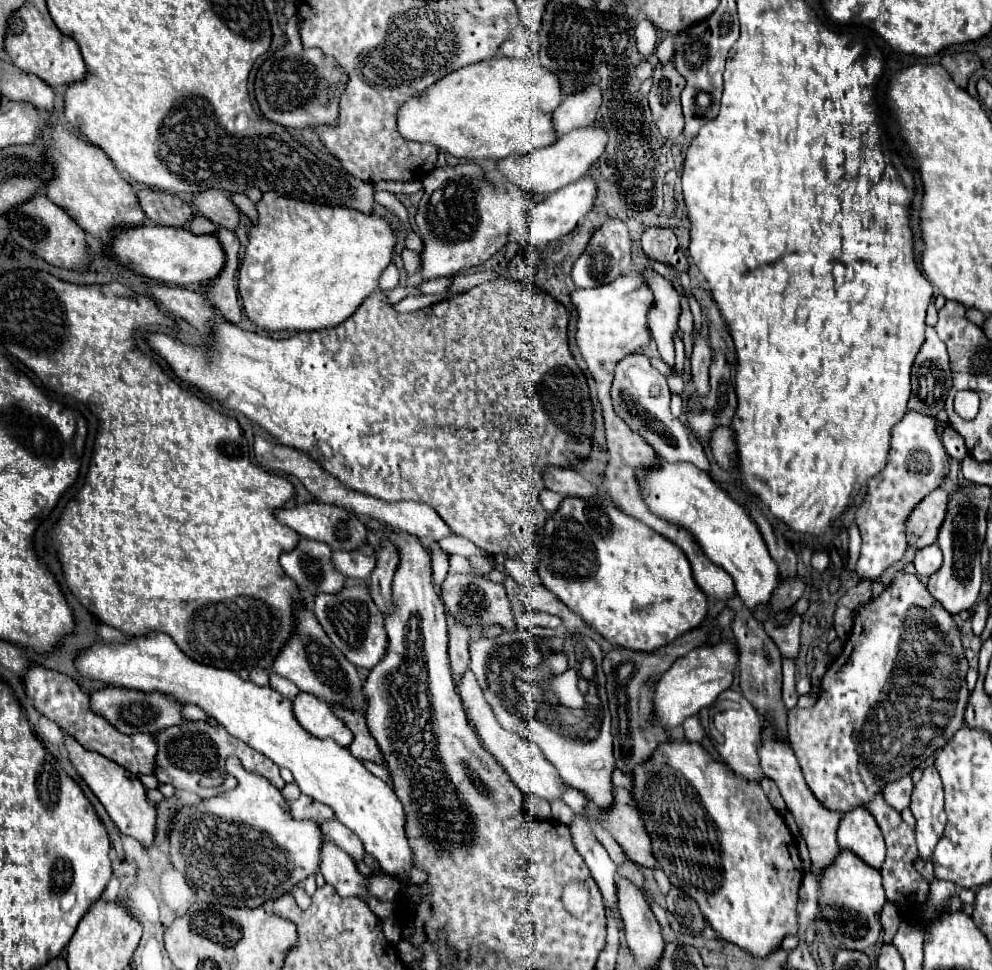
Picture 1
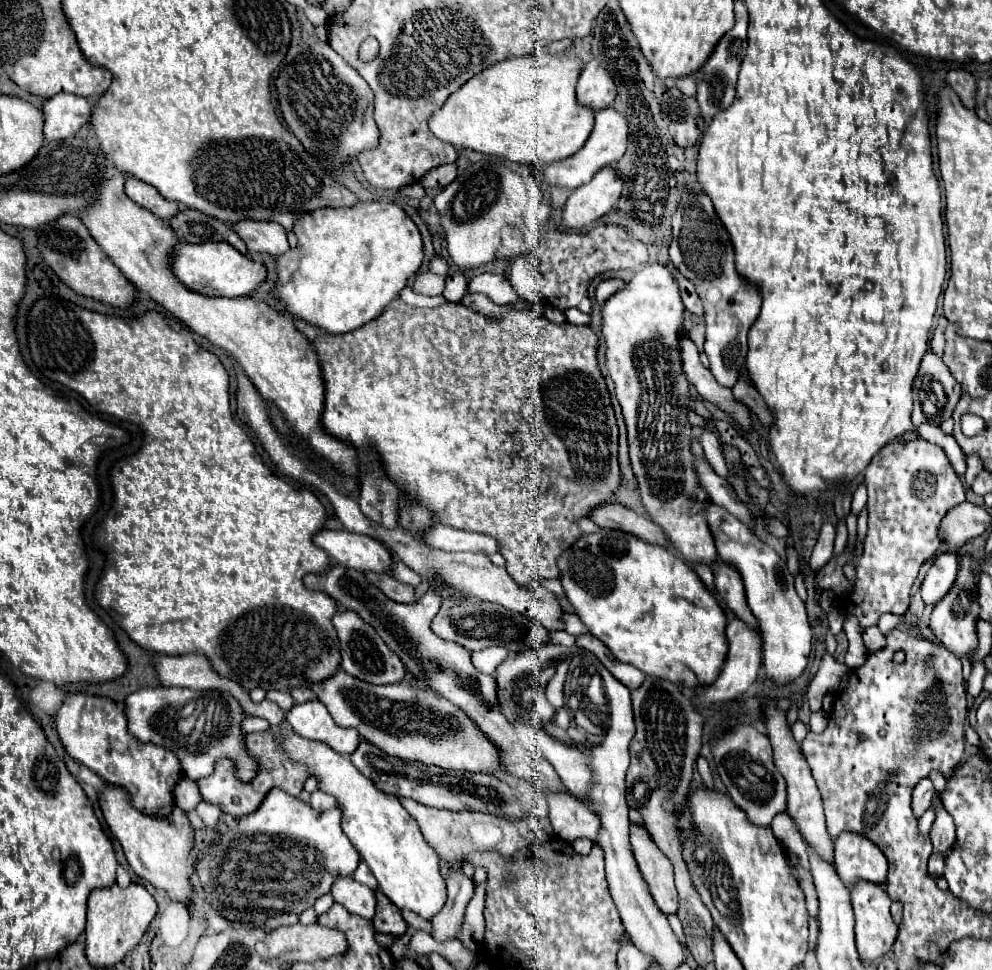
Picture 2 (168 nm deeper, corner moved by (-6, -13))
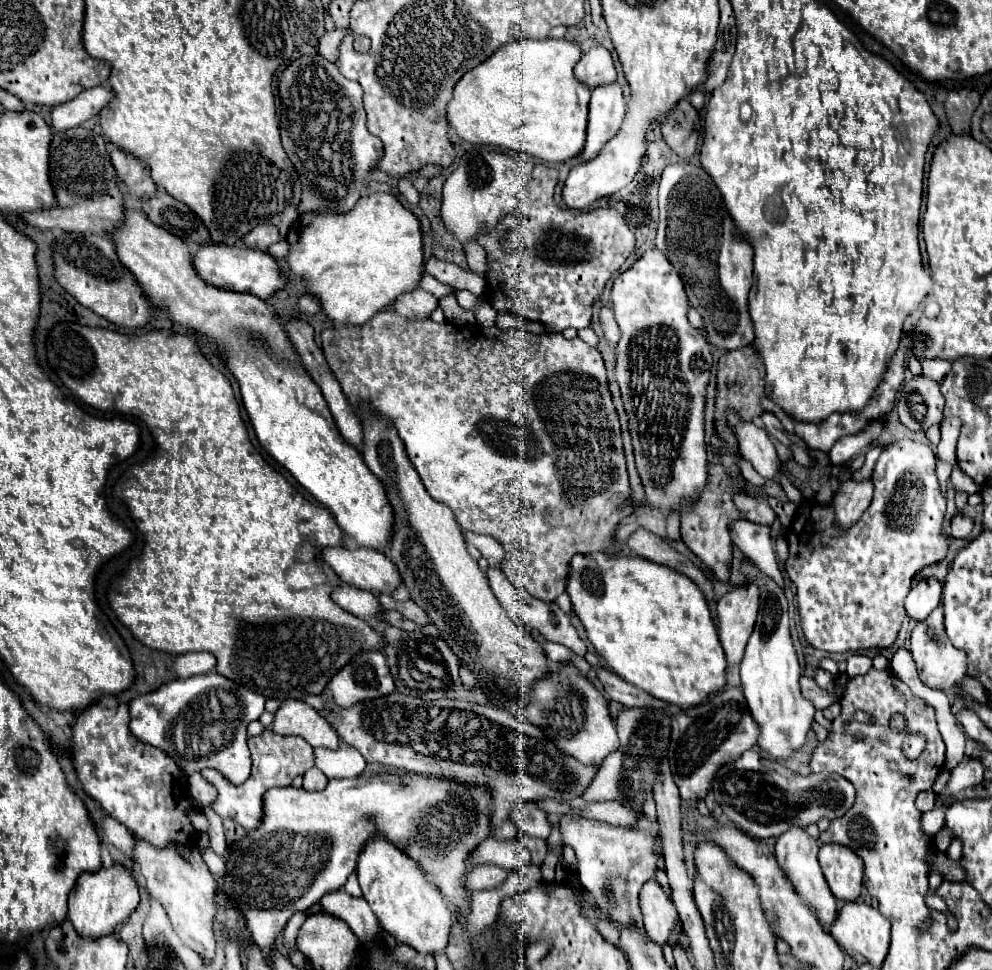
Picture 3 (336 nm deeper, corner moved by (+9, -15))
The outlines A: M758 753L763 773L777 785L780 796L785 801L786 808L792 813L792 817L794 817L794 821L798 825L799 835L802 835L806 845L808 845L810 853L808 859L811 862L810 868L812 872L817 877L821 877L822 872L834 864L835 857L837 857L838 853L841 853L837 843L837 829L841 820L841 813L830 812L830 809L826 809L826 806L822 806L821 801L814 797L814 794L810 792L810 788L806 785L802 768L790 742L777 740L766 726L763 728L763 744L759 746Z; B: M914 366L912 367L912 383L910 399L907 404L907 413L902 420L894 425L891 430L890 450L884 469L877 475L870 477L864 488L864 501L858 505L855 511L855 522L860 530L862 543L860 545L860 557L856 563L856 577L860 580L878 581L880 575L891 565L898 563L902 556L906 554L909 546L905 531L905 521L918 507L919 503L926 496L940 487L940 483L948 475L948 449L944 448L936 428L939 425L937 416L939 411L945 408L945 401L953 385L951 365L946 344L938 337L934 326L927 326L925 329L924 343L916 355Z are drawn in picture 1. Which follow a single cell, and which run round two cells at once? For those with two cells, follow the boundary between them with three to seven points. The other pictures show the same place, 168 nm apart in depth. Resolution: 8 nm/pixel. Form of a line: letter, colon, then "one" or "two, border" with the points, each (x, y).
A: one
B: two, border (909, 411), (916, 410), (920, 413), (926, 413), (936, 420)

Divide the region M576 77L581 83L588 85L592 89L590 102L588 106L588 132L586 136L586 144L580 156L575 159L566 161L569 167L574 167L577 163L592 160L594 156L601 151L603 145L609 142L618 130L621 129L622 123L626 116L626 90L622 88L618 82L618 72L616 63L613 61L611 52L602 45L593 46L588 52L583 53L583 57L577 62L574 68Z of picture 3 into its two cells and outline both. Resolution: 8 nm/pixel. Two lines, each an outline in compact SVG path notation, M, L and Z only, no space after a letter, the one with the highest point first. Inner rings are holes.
M599 44L583 53L574 71L577 79L588 85L589 89L597 88L597 85L616 82L618 77L611 52Z
M618 82L592 88L588 106L586 144L580 156L566 161L569 167L592 160L603 145L617 134L626 116L626 101L626 90Z

